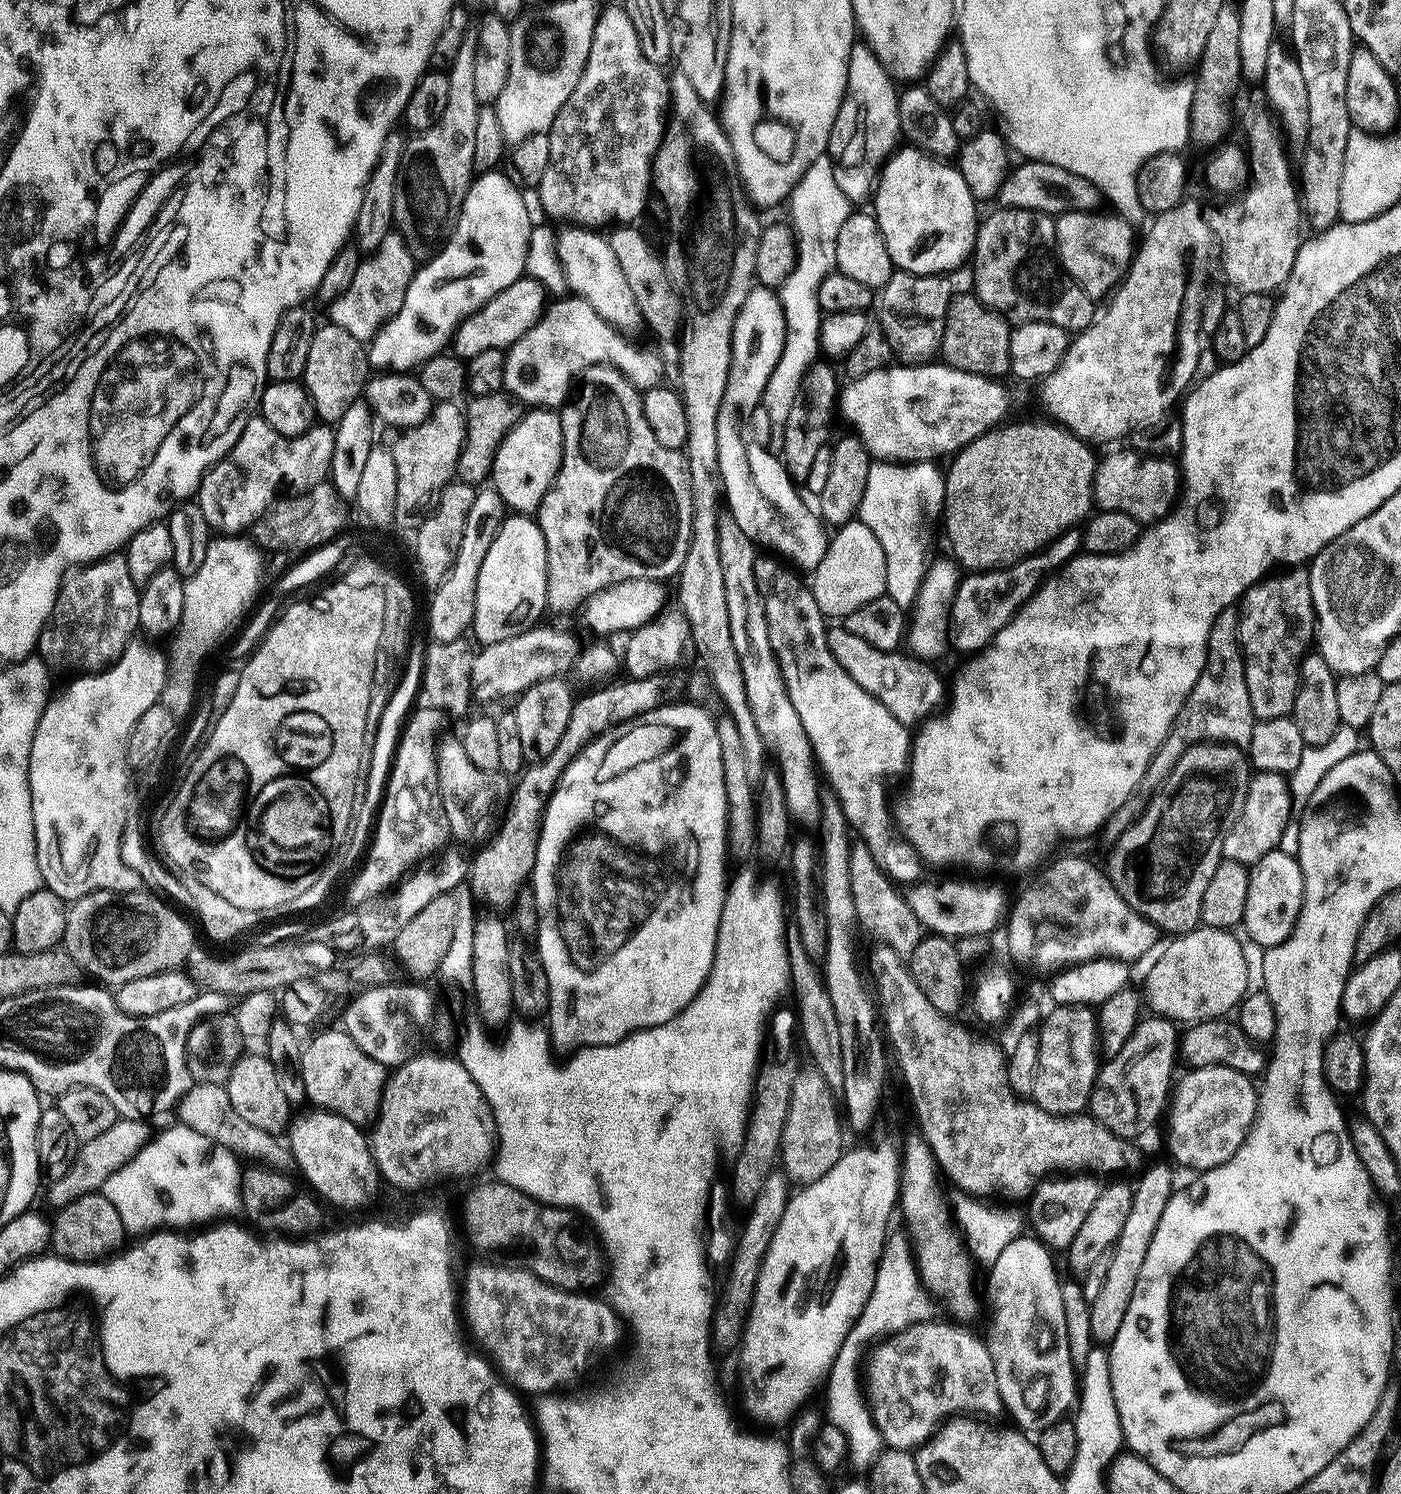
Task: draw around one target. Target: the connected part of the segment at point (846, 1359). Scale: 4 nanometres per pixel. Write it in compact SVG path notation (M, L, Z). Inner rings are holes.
M898 1240L896 1242L885 1241L884 1247L888 1252L883 1252L888 1258L888 1268L886 1268L886 1258L880 1258L879 1266L876 1269L874 1286L871 1296L867 1299L866 1306L860 1311L860 1316L853 1321L853 1326L842 1346L836 1355L831 1370L826 1377L826 1402L828 1404L827 1421L836 1428L842 1430L848 1442L848 1462L849 1465L858 1471L855 1473L864 1474L868 1469L875 1467L875 1462L880 1453L884 1450L884 1443L876 1423L873 1422L871 1409L867 1405L862 1384L858 1382L858 1368L862 1358L862 1352L866 1344L870 1342L887 1339L892 1335L902 1332L912 1325L929 1323L933 1319L935 1299L925 1292L898 1292ZM896 1244L896 1252L894 1252ZM894 1256L896 1256L896 1266L894 1266Z

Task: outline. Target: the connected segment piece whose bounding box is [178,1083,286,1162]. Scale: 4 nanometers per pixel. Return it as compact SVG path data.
M193 1083L187 1095L183 1097L178 1105L179 1123L185 1124L187 1128L198 1130L200 1134L206 1134L215 1144L221 1144L229 1152L239 1157L250 1156L252 1160L262 1162L280 1162L286 1156L286 1148L280 1144L275 1135L266 1130L258 1130L251 1122L246 1122L234 1105L230 1103L230 1094L227 1087L222 1084L197 1084Z

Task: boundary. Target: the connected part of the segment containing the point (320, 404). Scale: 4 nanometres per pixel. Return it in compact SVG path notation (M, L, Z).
M331 322L321 323L316 329L314 338L310 338L310 354L306 358L306 370L302 377L304 389L312 400L312 408L317 417L325 425L335 425L342 418L342 414L346 414L346 410L350 410L350 406L361 399L364 386L369 379L370 361L365 341L354 338L354 334L342 330L342 326Z

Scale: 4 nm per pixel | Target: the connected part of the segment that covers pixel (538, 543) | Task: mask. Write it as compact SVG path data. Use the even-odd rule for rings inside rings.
M528 514L505 515L494 542L490 542L482 570L478 570L471 635L476 635L481 640L479 643L487 646L528 631L548 608L547 585L546 542L539 523Z

